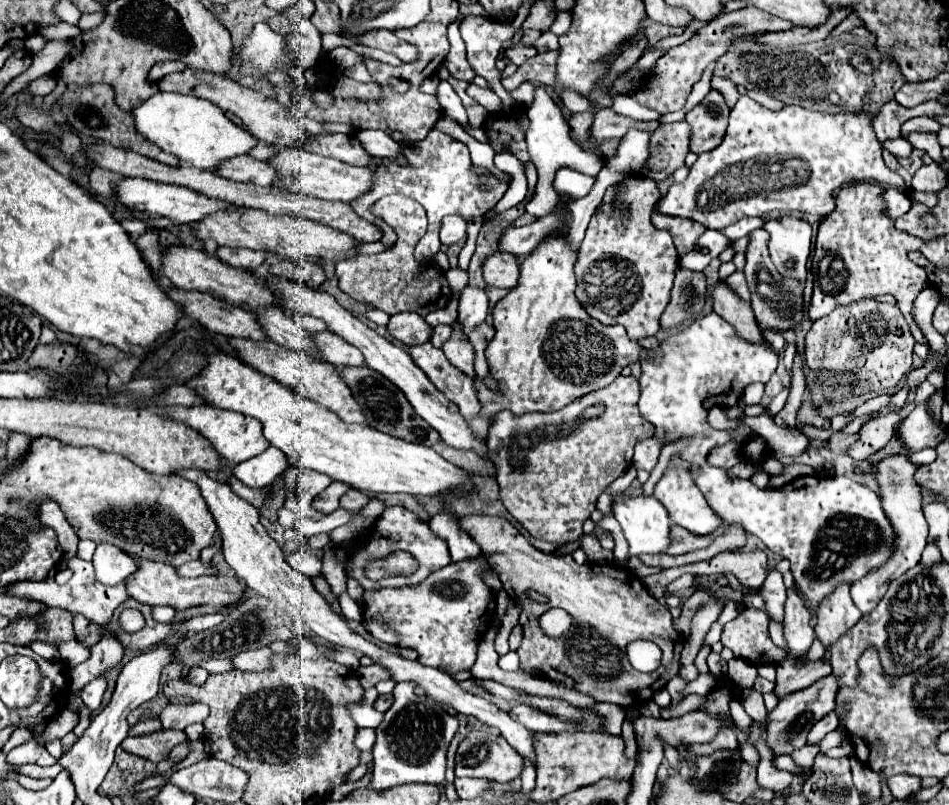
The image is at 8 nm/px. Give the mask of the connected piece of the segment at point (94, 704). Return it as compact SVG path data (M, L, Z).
M105 677L93 679L91 683L83 688L82 700L91 711L99 709L101 701L103 701L103 693L105 693L105 689L107 689L107 681L105 681Z

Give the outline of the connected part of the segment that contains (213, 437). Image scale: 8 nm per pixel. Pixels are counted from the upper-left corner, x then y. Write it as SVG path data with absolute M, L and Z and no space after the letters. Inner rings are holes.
M205 405L205 407L169 407L163 411L163 415L177 419L177 421L183 421L189 427L193 427L195 431L199 431L203 437L207 437L211 441L215 451L231 465L239 465L241 461L247 461L247 459L263 453L271 445L263 435L263 425L257 419L247 417L243 413Z

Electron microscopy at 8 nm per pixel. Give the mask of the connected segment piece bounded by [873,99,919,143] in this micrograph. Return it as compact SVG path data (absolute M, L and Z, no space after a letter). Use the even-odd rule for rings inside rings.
M895 99L885 103L885 105L881 105L877 115L875 115L875 119L873 119L873 129L877 133L877 139L883 143L885 139L901 137L901 125L907 119L915 117L915 115L919 115L917 107L915 109L905 109Z

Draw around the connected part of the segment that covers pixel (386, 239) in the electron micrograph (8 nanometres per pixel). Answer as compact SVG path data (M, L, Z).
M375 217L375 219L373 219L373 223L375 223L375 225L377 225L381 231L383 231L383 239L381 239L383 243L387 243L387 245L393 245L393 243L397 241L397 235L395 235L395 231L393 231L393 229L391 229L391 227L389 227L385 221L379 221L379 217Z

